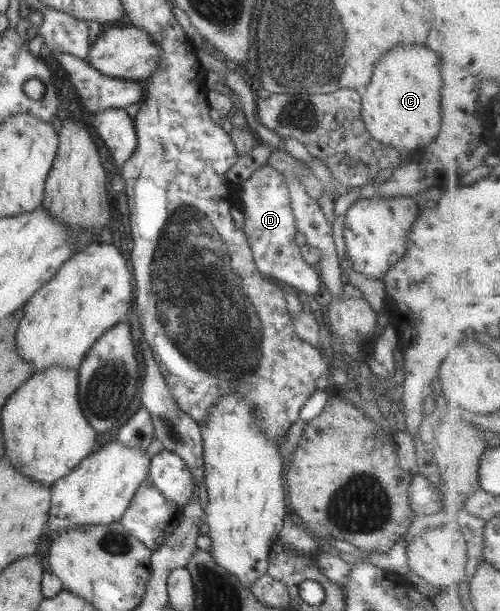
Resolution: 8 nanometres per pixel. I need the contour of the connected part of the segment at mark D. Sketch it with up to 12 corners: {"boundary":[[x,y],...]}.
{"boundary":[[265,164],[238,187],[257,271],[307,296],[301,259],[289,191]]}

